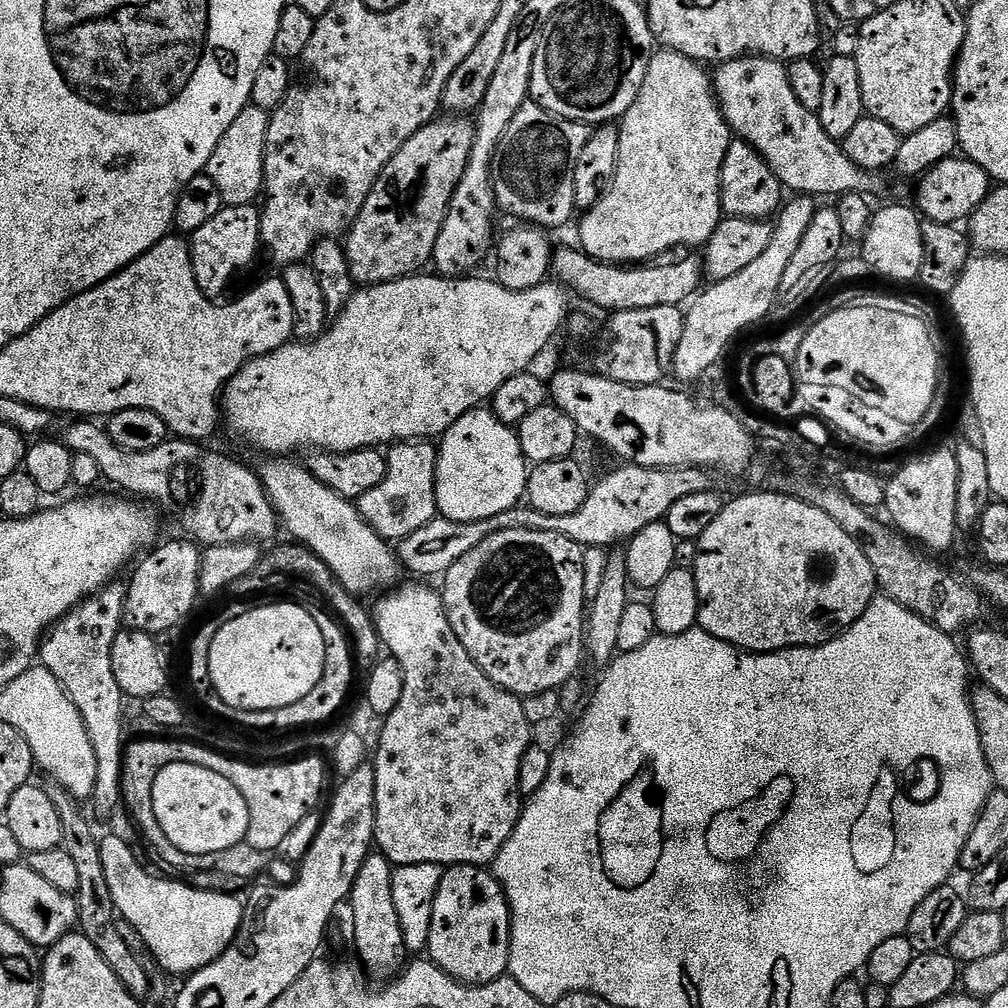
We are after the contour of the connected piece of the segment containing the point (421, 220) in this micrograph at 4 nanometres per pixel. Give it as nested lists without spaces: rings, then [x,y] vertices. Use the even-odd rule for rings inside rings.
[[[437,118],[429,127],[424,128],[414,138],[410,138],[390,158],[390,162],[382,170],[382,174],[374,182],[362,210],[350,225],[346,241],[349,274],[360,286],[369,284],[385,284],[401,280],[407,276],[415,276],[429,267],[434,246],[438,242],[438,234],[446,222],[446,214],[450,202],[456,193],[458,182],[462,182],[462,174],[470,162],[472,153],[472,136],[460,128],[456,128],[452,120]]]

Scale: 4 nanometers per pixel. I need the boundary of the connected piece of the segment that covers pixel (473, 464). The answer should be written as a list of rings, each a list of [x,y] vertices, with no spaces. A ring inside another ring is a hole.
[[[491,410],[468,412],[462,418],[458,418],[458,422],[454,422],[454,426],[450,426],[450,430],[444,433],[438,444],[436,457],[437,513],[443,519],[454,522],[478,522],[508,512],[525,499],[528,491],[529,471],[530,465],[524,458],[519,435],[509,425],[503,424]]]

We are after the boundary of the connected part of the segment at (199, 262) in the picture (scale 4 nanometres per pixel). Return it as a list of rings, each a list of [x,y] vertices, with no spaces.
[[[243,204],[233,208],[224,206],[221,209],[221,212],[213,211],[208,221],[190,236],[194,278],[201,292],[209,298],[220,298],[220,295],[231,286],[232,279],[243,268],[251,266],[256,251],[261,251],[262,248],[259,207]]]

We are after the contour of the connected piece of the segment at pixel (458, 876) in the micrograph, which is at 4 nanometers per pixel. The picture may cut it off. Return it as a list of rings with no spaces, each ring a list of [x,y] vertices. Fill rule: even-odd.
[[[451,865],[434,898],[427,959],[462,984],[489,984],[508,972],[511,937],[512,913],[495,875],[484,866]]]

